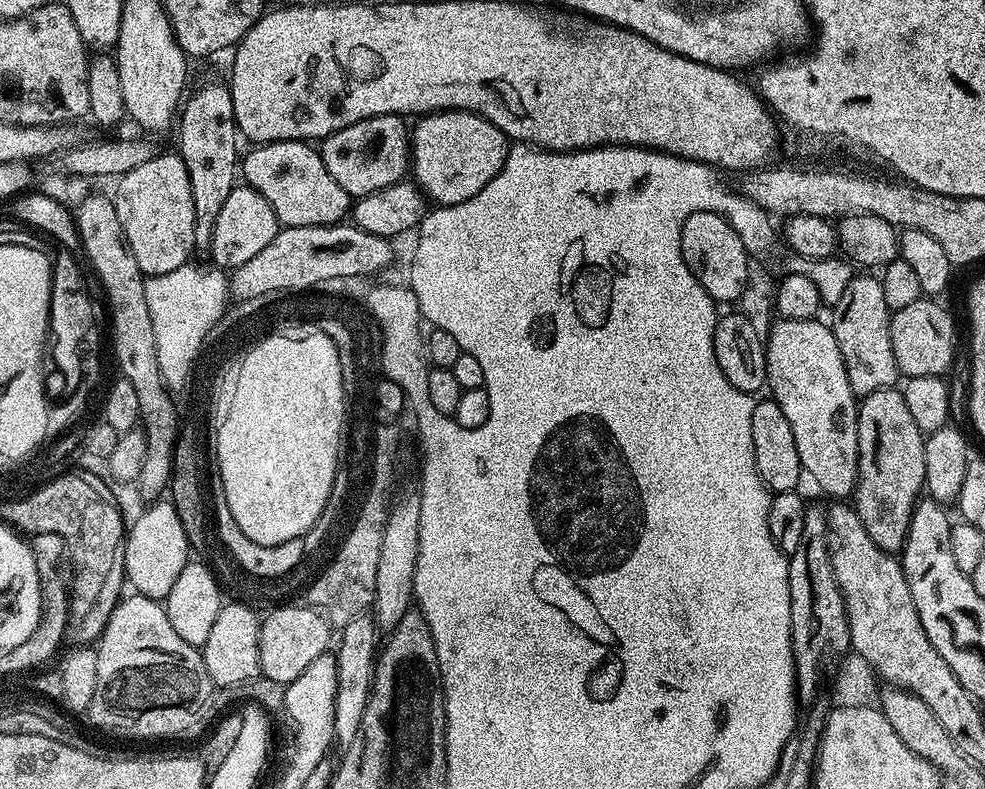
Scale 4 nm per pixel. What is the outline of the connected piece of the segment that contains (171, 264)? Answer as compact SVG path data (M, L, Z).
M156 154L142 166L136 166L115 181L114 203L118 222L122 222L122 230L126 234L126 242L138 262L145 277L158 274L170 274L170 270L178 270L178 266L189 263L196 243L194 242L194 197L190 194L190 174L186 174L186 166L179 154L162 156Z

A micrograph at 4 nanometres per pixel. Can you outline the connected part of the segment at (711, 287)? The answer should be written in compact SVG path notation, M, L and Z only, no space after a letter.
M710 211L689 213L680 225L680 258L717 305L739 301L749 280L750 253L744 248L740 233L730 226L725 215Z

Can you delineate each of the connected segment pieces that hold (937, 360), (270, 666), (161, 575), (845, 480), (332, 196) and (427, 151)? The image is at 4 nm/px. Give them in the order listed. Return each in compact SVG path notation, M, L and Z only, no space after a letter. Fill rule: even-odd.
M921 298L892 313L890 346L894 346L894 362L898 362L901 377L944 376L952 367L953 357L958 351L956 324L951 314L936 303L940 302Z
M277 605L276 609L261 619L259 632L259 664L261 675L270 680L280 682L285 686L294 682L314 658L325 655L334 640L334 632L329 621L325 620L315 608L286 608L287 605Z
M160 498L149 504L152 505L127 529L122 544L122 568L124 564L124 572L139 595L163 602L174 590L178 574L190 563L190 547L186 530L182 530L182 518L178 518L171 499Z
M823 319L782 320L771 325L764 345L766 354L766 388L771 399L782 406L782 414L794 430L794 443L798 446L801 469L812 475L812 480L832 498L848 498L856 491L859 474L858 452L858 397L852 393L850 378L846 378L846 366L842 362L842 350L834 338L831 327Z
M276 140L273 144L257 144L249 147L249 152L242 156L242 180L252 188L274 210L277 221L285 228L298 226L322 226L323 224L341 223L349 215L350 198L326 170L319 151L311 143L303 140Z
M429 112L419 117L416 125L410 128L410 176L417 188L424 193L433 205L445 209L455 204L464 204L466 198L479 196L483 188L488 187L491 180L504 170L504 163L510 154L510 141L498 126L491 124L473 112Z

